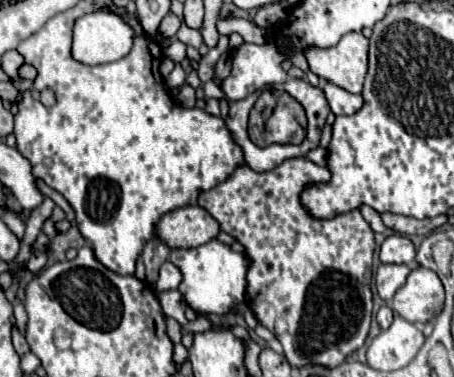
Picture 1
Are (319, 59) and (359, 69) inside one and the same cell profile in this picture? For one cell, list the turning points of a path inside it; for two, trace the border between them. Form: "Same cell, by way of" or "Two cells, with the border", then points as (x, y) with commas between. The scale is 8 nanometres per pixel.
Same cell, by way of (339, 70)

